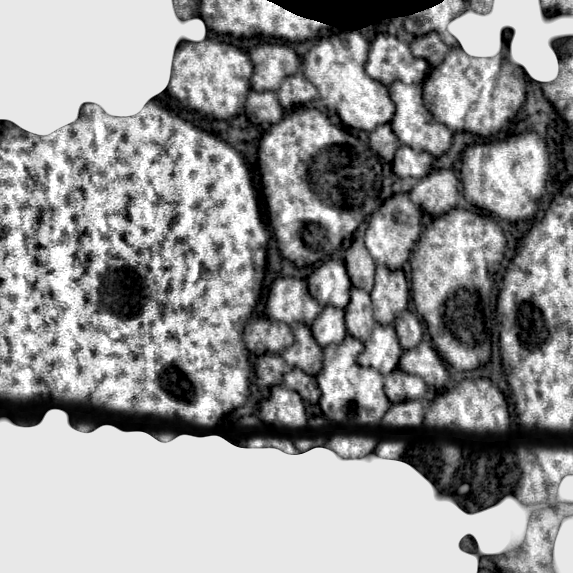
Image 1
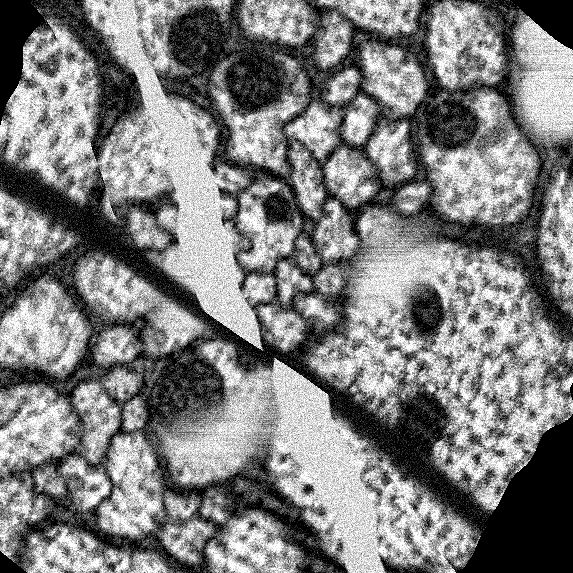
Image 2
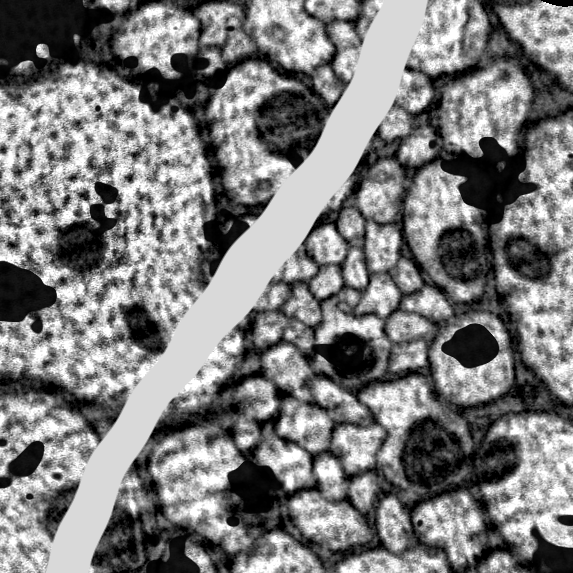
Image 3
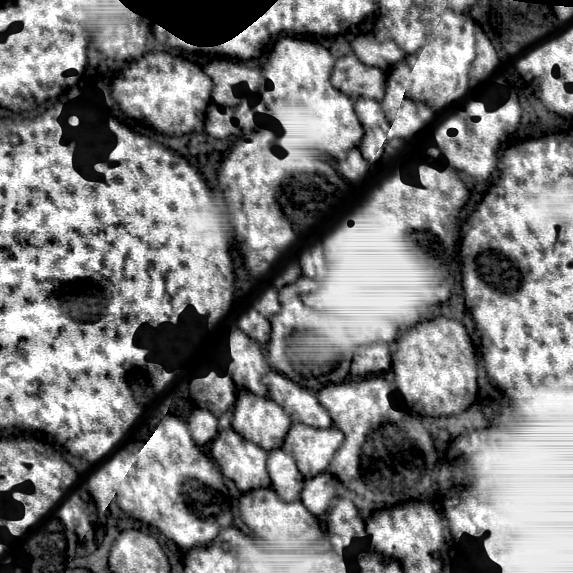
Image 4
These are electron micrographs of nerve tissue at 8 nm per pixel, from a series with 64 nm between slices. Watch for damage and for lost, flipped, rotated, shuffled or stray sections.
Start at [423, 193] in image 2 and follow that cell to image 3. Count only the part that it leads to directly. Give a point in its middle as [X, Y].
[247, 432]

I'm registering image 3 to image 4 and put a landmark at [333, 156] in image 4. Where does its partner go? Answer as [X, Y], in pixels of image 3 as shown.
[307, 74]

